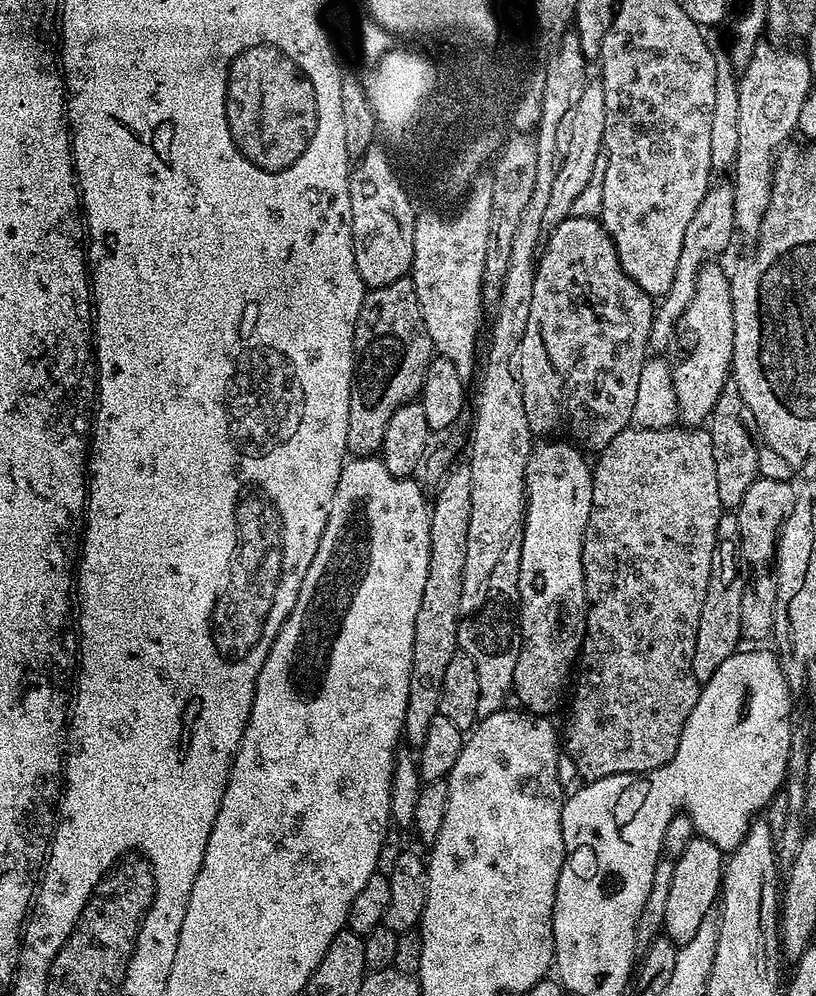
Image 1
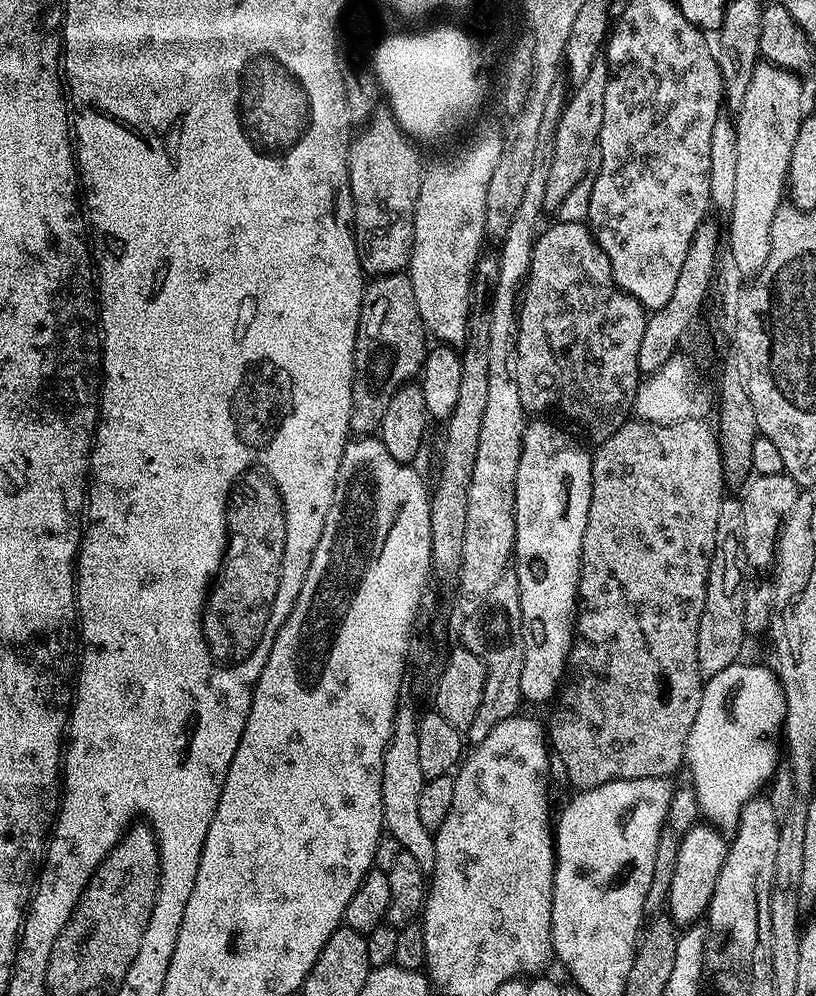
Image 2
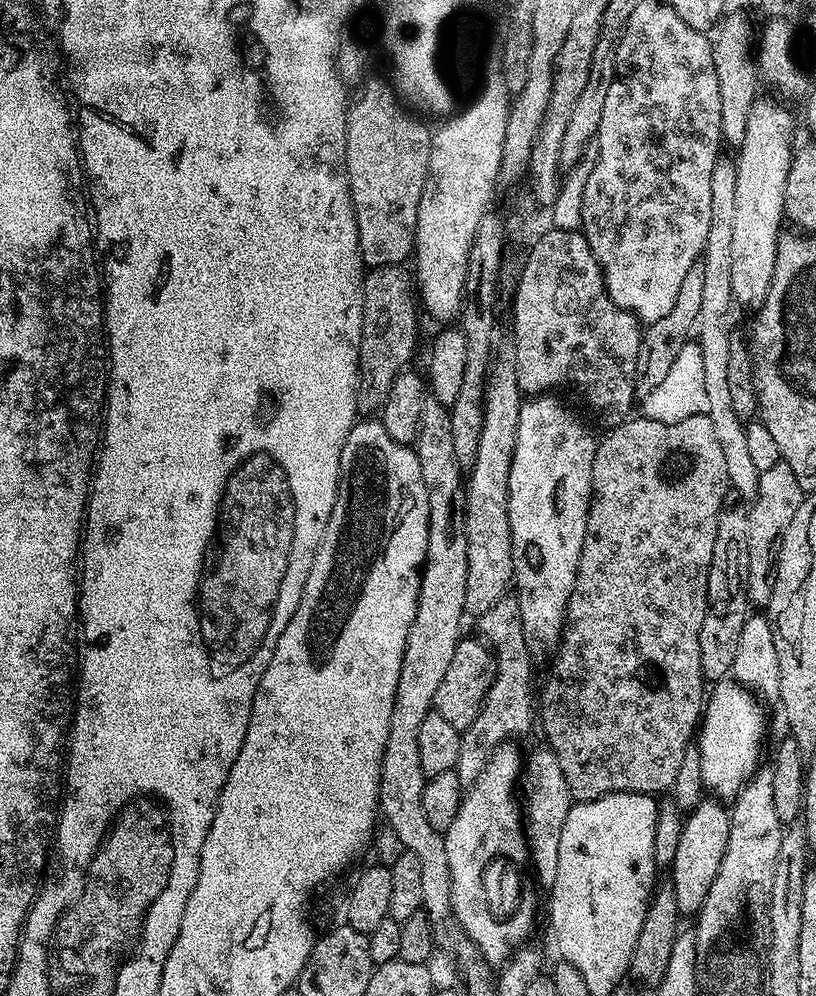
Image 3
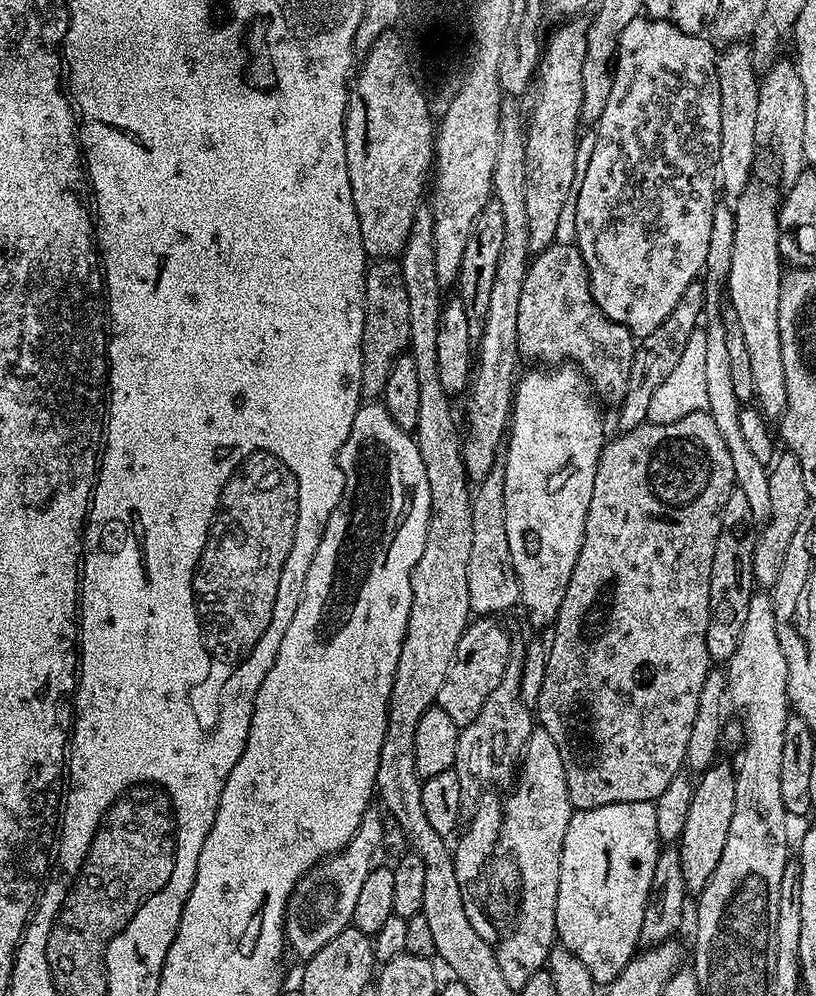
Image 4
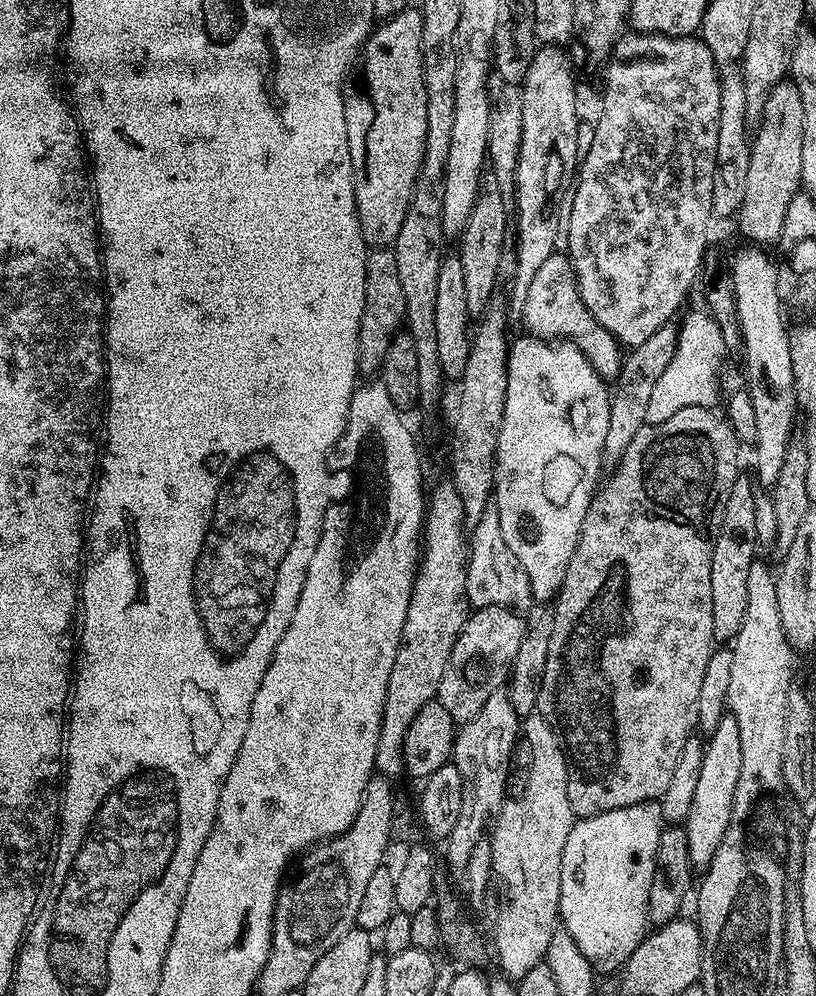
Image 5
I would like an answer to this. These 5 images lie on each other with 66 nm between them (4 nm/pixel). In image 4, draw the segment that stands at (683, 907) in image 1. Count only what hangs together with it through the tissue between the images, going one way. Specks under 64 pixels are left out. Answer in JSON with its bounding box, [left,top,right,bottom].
[678,762,736,894]

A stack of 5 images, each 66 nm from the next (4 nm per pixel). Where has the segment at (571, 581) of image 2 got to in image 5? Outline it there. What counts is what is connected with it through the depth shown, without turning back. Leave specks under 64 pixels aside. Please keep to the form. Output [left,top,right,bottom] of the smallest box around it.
[494,334,610,601]

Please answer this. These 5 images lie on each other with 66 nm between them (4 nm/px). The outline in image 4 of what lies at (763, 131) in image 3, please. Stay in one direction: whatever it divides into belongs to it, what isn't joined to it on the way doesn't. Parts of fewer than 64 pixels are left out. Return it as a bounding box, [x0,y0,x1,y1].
[726,182,786,418]

